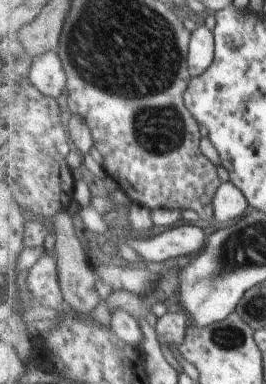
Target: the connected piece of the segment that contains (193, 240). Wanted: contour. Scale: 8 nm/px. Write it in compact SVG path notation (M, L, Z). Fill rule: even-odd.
M187 225L165 229L149 239L128 239L127 245L133 246L143 259L148 261L165 261L181 255L199 255L208 245L207 235L197 225Z

